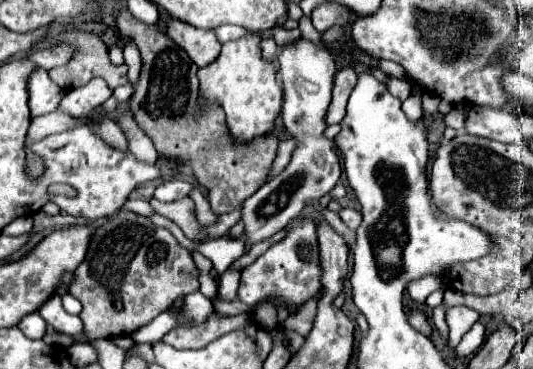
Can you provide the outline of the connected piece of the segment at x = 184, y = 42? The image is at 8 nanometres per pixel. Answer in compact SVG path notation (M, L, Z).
M171 18L167 22L165 34L173 42L177 42L191 56L191 60L201 68L215 62L215 58L221 54L221 42L213 30L195 28L187 22Z

